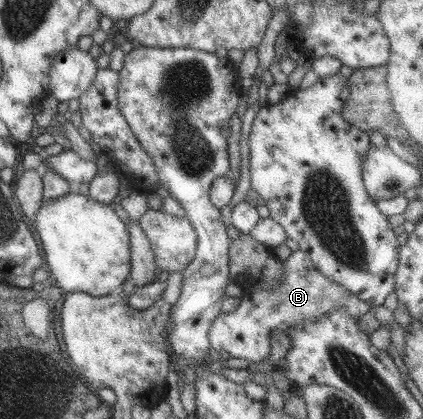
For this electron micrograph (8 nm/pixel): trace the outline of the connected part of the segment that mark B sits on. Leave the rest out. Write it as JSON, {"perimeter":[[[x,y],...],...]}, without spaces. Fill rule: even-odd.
{"perimeter":[[[300,249],[292,251],[282,261],[281,279],[267,289],[254,286],[240,297],[238,306],[232,312],[221,312],[210,326],[208,339],[210,347],[216,351],[226,351],[231,357],[262,361],[270,351],[269,333],[272,330],[290,331],[289,327],[305,322],[320,314],[328,314],[334,308],[342,308],[349,316],[358,319],[368,312],[370,305],[358,299],[357,295],[324,277],[312,263],[308,255]]]}

